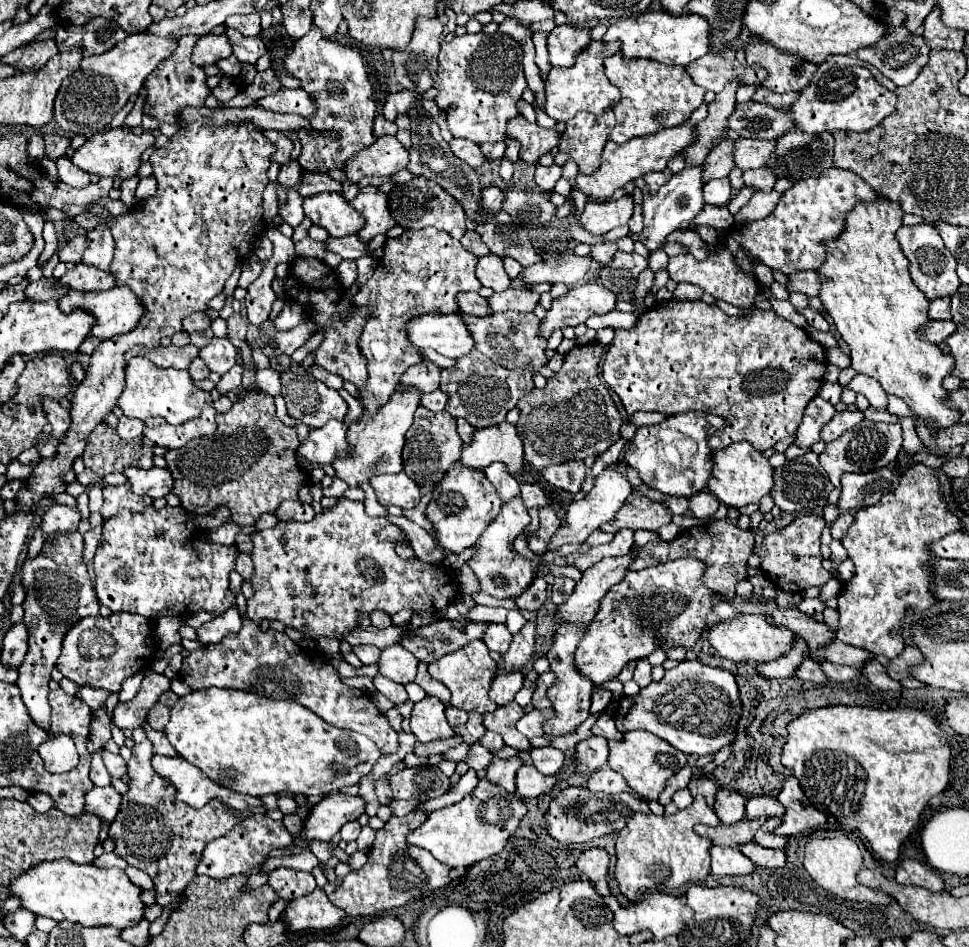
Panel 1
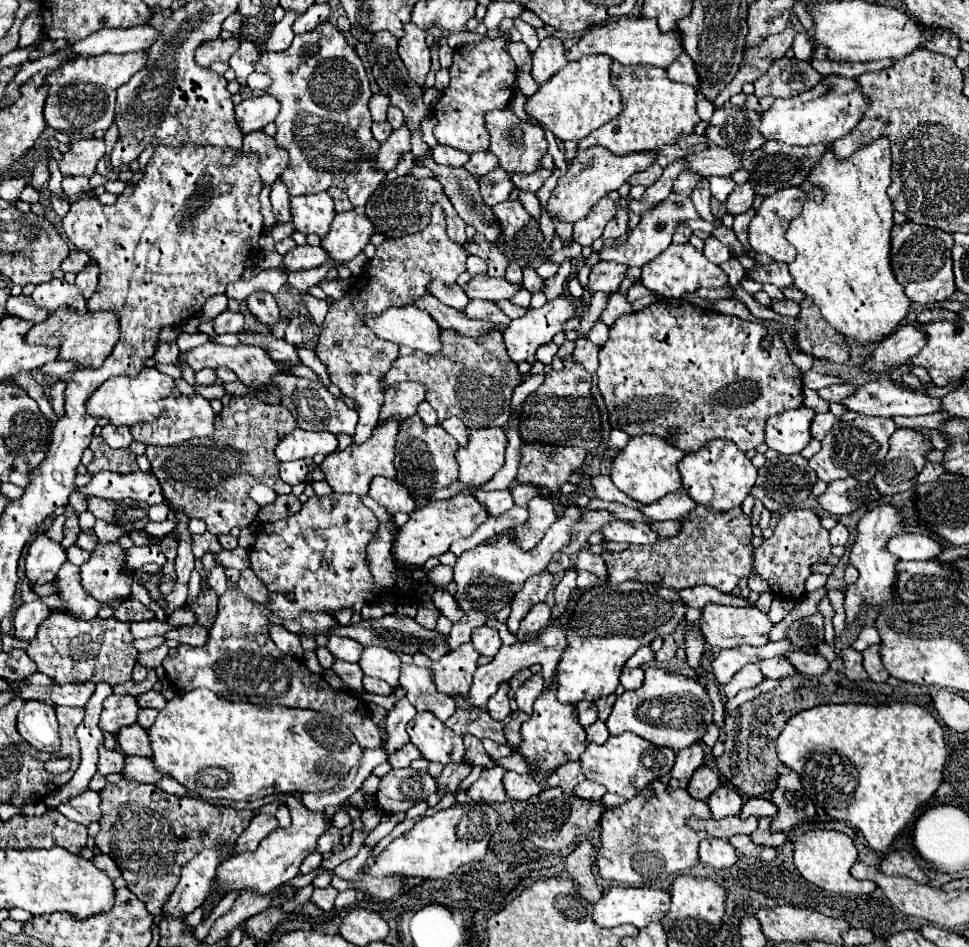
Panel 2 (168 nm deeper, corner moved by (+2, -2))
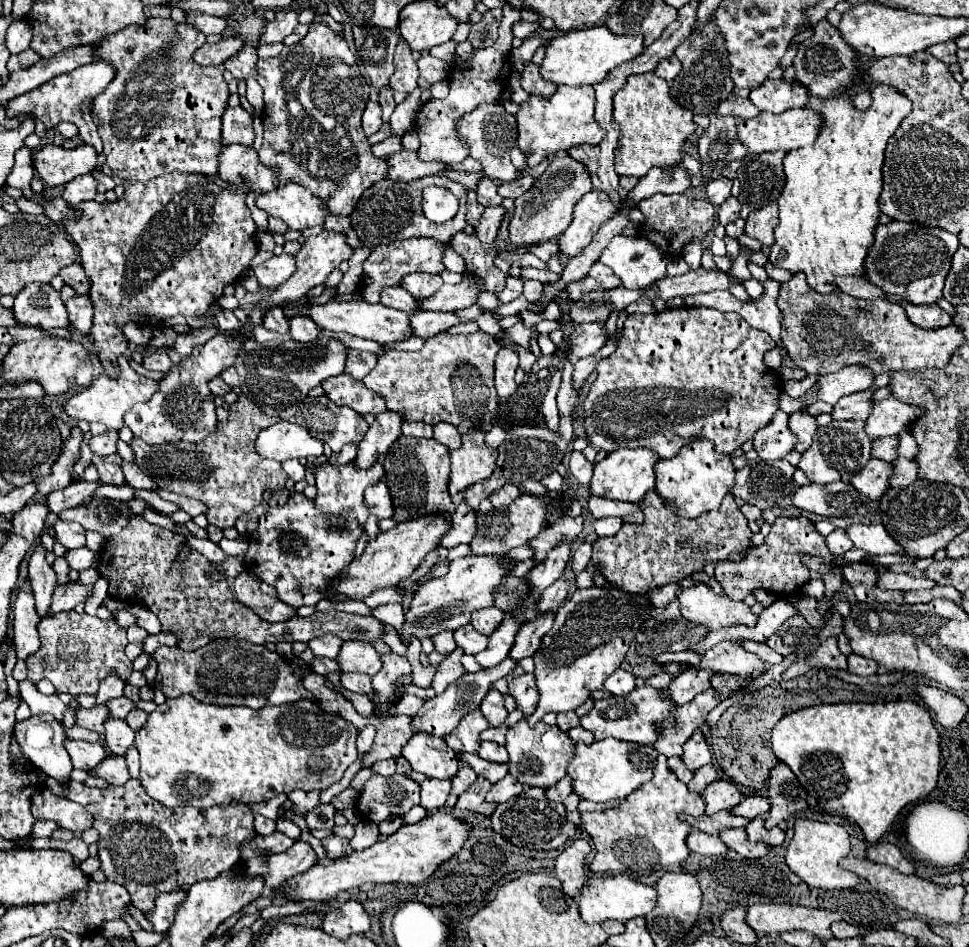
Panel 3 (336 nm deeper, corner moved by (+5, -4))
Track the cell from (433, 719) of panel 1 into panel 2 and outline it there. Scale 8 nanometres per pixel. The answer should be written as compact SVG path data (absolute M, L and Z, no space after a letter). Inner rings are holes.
M432 712L416 714L408 724L408 734L410 742L428 762L440 762L446 766L450 762L460 762L464 756L462 738L436 720Z

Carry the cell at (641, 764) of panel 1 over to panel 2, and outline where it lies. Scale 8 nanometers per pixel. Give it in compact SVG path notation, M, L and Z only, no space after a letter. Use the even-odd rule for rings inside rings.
M626 732L620 736L610 736L600 746L590 742L586 746L586 752L580 756L580 766L588 780L598 782L608 792L630 800L632 796L636 796L640 792L644 792L644 796L648 796L646 786L652 780L666 776L670 772L674 760L676 760L676 754L672 750L656 746L656 744L648 744L648 740L640 740L640 736Z

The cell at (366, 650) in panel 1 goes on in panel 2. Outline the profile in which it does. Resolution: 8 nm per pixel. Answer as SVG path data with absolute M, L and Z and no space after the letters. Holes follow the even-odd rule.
M330 636L326 648L336 660L346 660L346 662L358 662L360 652L364 650L362 644L356 644L356 640L348 640L340 636Z

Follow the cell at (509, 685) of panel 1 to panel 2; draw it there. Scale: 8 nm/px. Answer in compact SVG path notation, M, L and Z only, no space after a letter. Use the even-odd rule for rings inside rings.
M500 684L498 692L488 700L486 710L494 720L504 720L510 714L510 698L508 698L508 686L506 684Z

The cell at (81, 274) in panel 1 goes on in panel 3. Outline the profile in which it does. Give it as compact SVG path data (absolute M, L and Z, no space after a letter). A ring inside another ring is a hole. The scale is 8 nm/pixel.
M31 282L25 286L15 298L13 312L21 324L41 326L45 330L71 328L61 294L51 284Z

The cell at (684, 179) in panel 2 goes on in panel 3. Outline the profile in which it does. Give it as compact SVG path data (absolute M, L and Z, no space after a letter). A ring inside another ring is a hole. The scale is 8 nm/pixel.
M655 194L639 202L639 210L645 214L647 222L643 224L643 234L653 240L667 256L683 256L685 244L691 236L703 238L715 220L715 208L707 200L697 200L687 194Z

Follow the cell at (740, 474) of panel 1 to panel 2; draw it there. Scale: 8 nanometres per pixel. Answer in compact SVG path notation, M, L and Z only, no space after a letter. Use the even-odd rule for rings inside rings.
M710 440L698 452L690 452L680 460L680 476L682 488L696 504L714 508L714 510L730 510L742 504L742 500L750 494L752 484L756 482L756 468L746 458L744 452L732 444L732 440Z

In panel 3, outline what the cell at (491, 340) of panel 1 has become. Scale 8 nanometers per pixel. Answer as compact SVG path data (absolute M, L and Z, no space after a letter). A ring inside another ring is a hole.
M397 286L397 288L385 288L381 292L381 304L385 306L391 306L391 308L397 308L397 310L405 310L409 316L413 314L419 314L423 312L419 308L419 300L413 298L405 288Z

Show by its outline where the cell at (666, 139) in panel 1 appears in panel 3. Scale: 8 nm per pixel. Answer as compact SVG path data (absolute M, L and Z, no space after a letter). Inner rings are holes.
M557 154L551 160L549 168L531 186L531 190L515 200L515 212L509 222L511 242L517 246L519 244L531 246L531 244L561 236L573 220L575 204L589 190L591 190L591 174L589 174L587 166L583 162L571 158L569 154Z

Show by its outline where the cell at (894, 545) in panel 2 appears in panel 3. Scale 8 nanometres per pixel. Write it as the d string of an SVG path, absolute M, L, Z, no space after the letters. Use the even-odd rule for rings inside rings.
M855 524L847 528L847 534L855 548L861 548L869 554L905 554L901 544L891 538L883 524Z

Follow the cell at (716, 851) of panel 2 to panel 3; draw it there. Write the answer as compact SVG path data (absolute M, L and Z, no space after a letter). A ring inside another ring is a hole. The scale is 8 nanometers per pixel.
M695 830L687 838L687 846L689 846L689 850L703 854L703 856L721 856L729 850L719 840L719 836L711 836L711 834L705 834L705 832L695 832Z

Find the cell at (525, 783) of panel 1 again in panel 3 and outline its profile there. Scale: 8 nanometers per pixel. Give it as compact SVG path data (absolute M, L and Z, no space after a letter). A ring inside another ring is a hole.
M507 774L503 780L499 780L499 782L495 782L491 786L491 790L487 794L487 800L489 802L497 802L497 804L499 802L507 802L509 798L521 794L521 790L523 790L521 782L517 782L517 778L513 778L511 774Z

